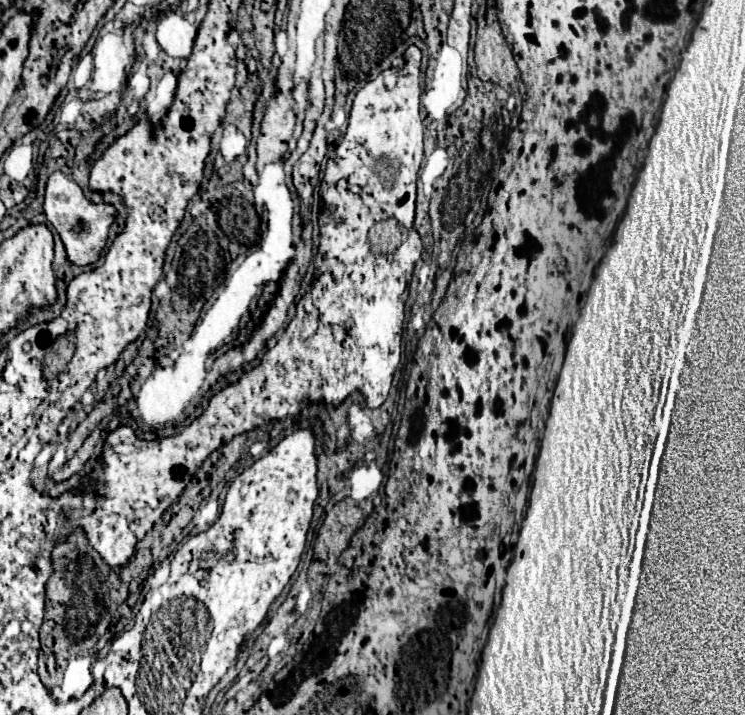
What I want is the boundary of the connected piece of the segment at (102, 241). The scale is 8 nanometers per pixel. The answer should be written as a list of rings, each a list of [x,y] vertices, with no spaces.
[[[55,171],[47,181],[43,209],[45,209],[47,219],[51,221],[51,225],[55,227],[55,231],[59,233],[59,237],[61,237],[61,241],[65,245],[69,263],[85,267],[85,265],[95,263],[101,257],[101,251],[107,245],[109,227],[117,217],[117,209],[113,205],[89,201],[83,195],[81,187],[73,179],[65,177],[61,171]]]

